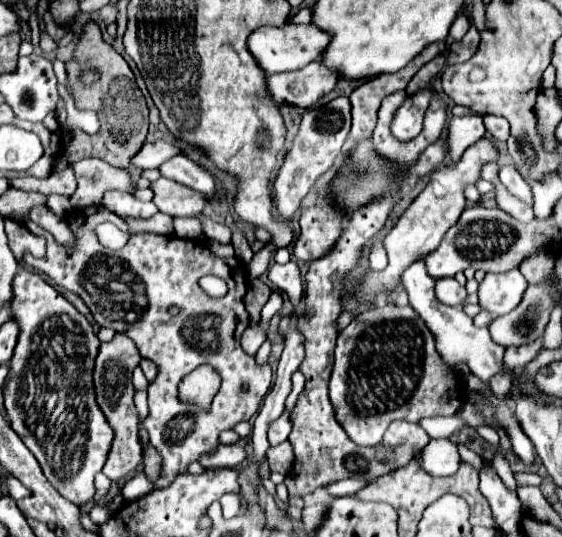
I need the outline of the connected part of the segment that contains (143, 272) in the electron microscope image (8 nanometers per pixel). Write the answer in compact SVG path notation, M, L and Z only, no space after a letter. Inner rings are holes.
M103 205L79 209L73 213L71 229L77 235L77 249L71 255L67 255L45 229L32 221L25 222L25 227L31 233L47 239L47 255L43 259L25 255L23 261L27 265L31 265L33 269L45 273L55 285L77 293L85 301L85 305L91 309L95 321L101 327L107 327L107 323L109 323L109 327L115 329L117 333L131 337L135 341L141 357L157 363L159 375L149 385L149 417L145 419L145 429L149 431L151 445L161 455L161 471L159 471L159 479L155 481L155 487L167 487L171 483L171 479L175 479L177 473L187 471L187 465L191 461L197 461L199 455L217 447L217 443L219 443L217 437L223 429L231 429L235 423L249 421L255 415L261 399L269 391L271 367L267 363L257 365L255 355L247 355L241 347L241 333L249 327L249 319L251 319L249 311L245 313L245 301L243 301L245 293L247 293L245 265L241 265L241 263L231 265L233 263L231 259L217 257L207 245L203 247L199 241L181 239L175 235L153 235L153 233L131 235L123 249L109 251L109 249L103 249L103 245L97 241L97 233L95 233L95 227L103 221L111 221L121 231L127 231L127 225L123 223L123 219L117 217L115 213L111 213L109 209L105 209ZM119 261L123 261L125 267L131 269L131 273L119 273ZM207 273L213 273L227 283L229 291L225 297L209 297L199 287L197 281ZM199 365L211 365L221 375L221 389L213 399L213 409L201 409L199 405L191 405L191 403L185 403L179 399L177 387L179 387L181 379L185 375L189 375L193 369L197 369ZM241 383L249 383L247 393L241 391Z

